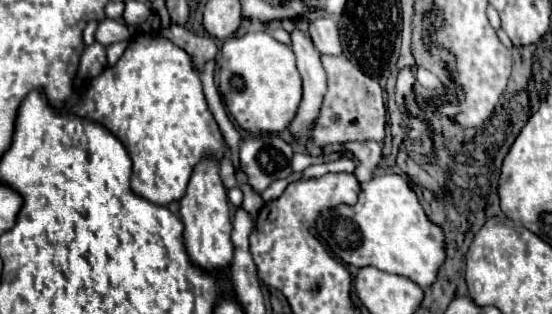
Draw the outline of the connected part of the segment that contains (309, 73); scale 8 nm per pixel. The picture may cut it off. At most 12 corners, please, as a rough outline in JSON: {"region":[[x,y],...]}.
{"region":[[290,33],[304,83],[300,109],[290,125],[310,135],[326,93],[326,75],[312,39]]}

